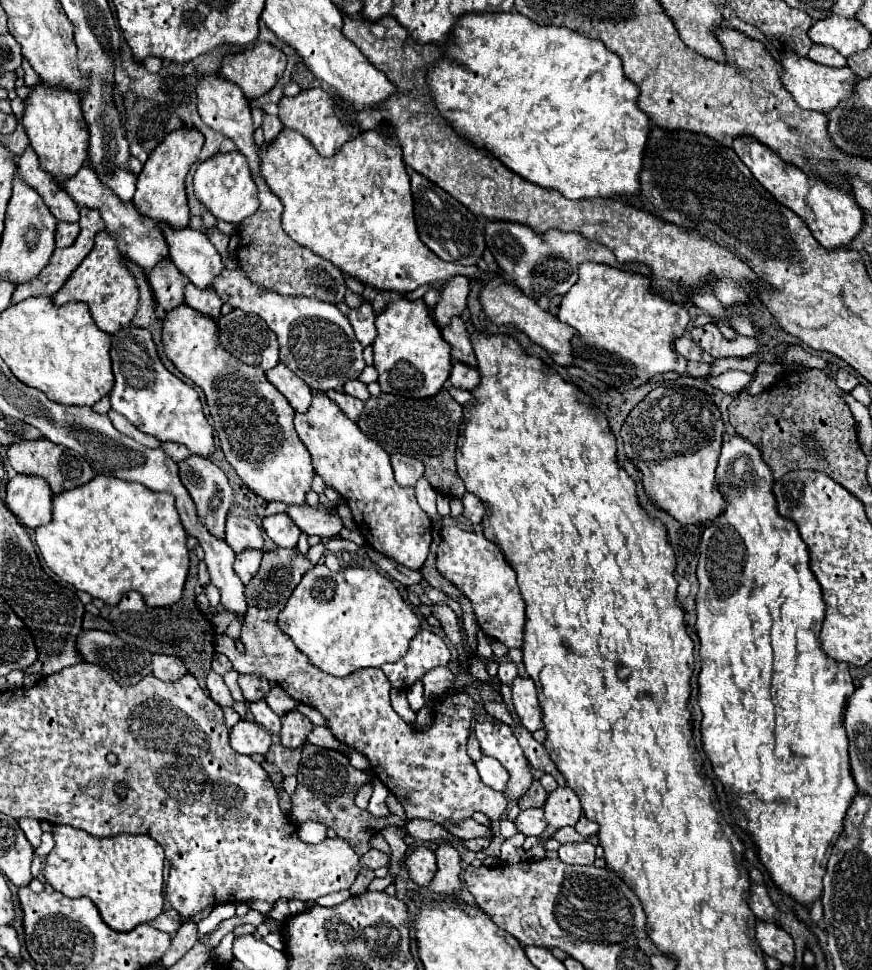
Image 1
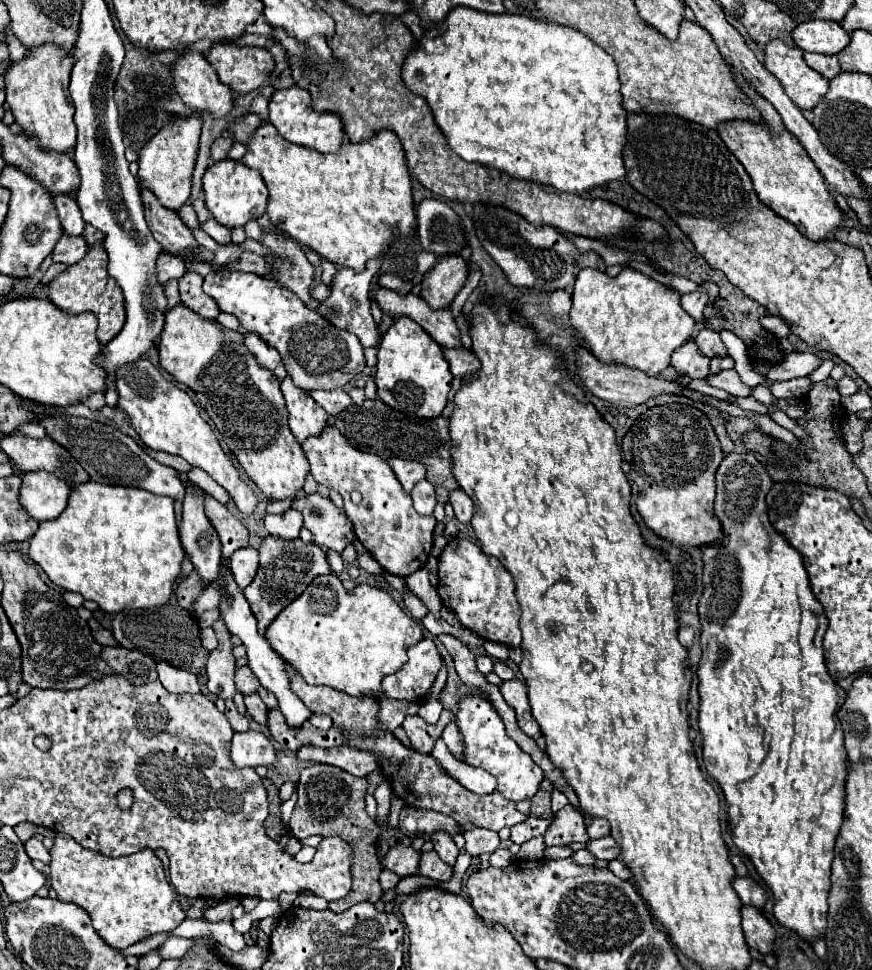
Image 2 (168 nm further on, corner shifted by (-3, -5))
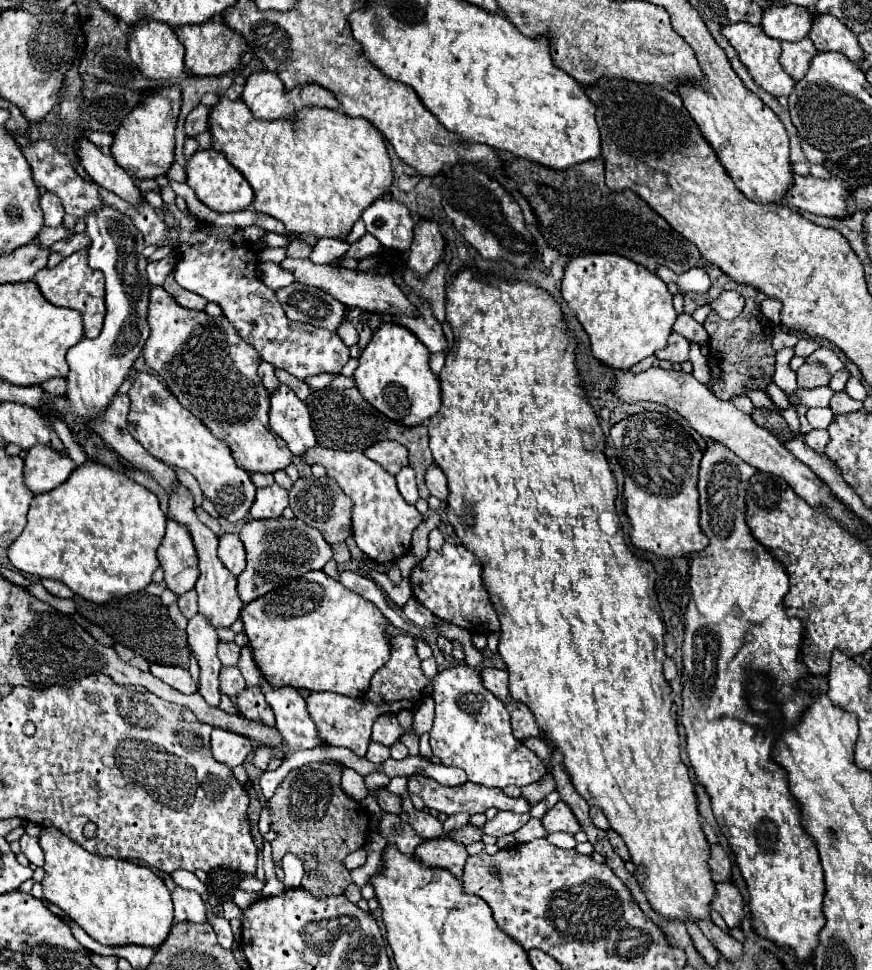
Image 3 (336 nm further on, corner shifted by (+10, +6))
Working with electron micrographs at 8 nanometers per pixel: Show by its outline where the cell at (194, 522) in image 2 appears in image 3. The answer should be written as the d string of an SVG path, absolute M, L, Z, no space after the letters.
M168 521L166 535L156 551L164 569L166 587L178 597L188 593L198 577L198 557L188 529L176 521Z

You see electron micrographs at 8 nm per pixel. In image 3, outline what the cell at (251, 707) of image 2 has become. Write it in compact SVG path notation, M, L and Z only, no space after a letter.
M222 667L220 671L220 689L228 697L236 697L246 687L244 677L236 667Z

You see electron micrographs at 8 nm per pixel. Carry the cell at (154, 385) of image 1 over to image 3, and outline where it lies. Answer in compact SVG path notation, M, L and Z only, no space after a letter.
M136 373L134 385L128 395L132 401L128 413L128 433L164 465L192 473L204 497L214 503L220 517L228 519L230 523L238 523L248 517L256 487L250 481L250 475L236 465L228 445L222 439L214 437L200 419L184 409L168 391L168 387L154 375Z

